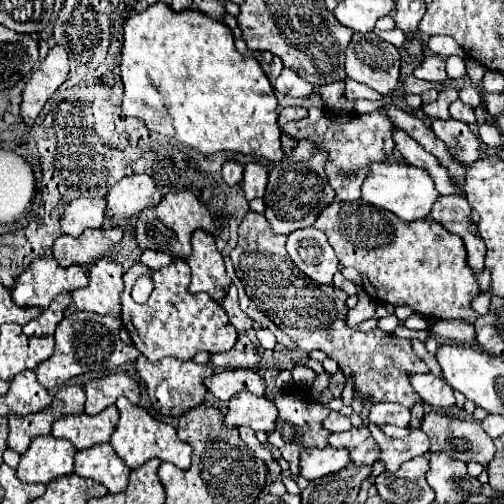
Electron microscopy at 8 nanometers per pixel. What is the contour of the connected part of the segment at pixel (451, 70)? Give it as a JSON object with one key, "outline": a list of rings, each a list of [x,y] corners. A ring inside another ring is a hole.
{"outline":[[[450,56],[446,60],[446,71],[450,79],[456,80],[466,74],[465,62],[458,56]]]}

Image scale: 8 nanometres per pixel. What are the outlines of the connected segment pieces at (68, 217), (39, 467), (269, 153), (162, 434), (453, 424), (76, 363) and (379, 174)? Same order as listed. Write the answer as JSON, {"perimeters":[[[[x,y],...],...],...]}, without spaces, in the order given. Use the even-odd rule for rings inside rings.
{"perimeters":[[[[76,199],[66,205],[66,211],[60,219],[62,231],[72,237],[80,237],[84,229],[96,229],[102,227],[104,221],[104,209],[106,201],[104,199]]],[[[52,435],[36,437],[30,449],[20,457],[16,475],[22,483],[50,483],[54,477],[70,475],[74,469],[76,447],[70,441]]],[[[164,3],[150,5],[124,23],[120,69],[124,83],[122,109],[126,115],[142,119],[148,129],[168,135],[172,131],[180,143],[204,155],[232,151],[256,159],[262,157],[272,163],[282,161],[284,153],[280,155],[280,127],[276,123],[278,99],[274,97],[274,87],[254,57],[244,57],[236,51],[232,31],[222,21],[214,21],[196,9],[174,13]]],[[[118,397],[116,401],[116,407],[120,411],[120,421],[116,423],[116,429],[112,433],[112,439],[110,439],[110,445],[114,447],[116,455],[130,467],[130,469],[136,469],[140,467],[142,463],[146,463],[148,459],[152,457],[158,457],[162,461],[170,461],[174,463],[176,467],[180,469],[188,469],[190,467],[190,453],[192,453],[192,447],[184,441],[178,439],[176,435],[176,429],[168,423],[162,423],[162,421],[156,421],[146,409],[142,409],[140,405],[132,405],[126,397]]],[[[430,411],[424,415],[422,431],[430,439],[430,451],[448,451],[452,459],[464,463],[478,461],[480,465],[488,465],[496,453],[494,441],[472,419],[448,419],[442,413]]],[[[76,311],[64,317],[54,333],[56,347],[54,347],[52,357],[42,361],[36,367],[40,385],[46,389],[52,389],[52,387],[64,385],[68,379],[82,375],[86,371],[104,373],[104,371],[114,371],[118,365],[126,361],[136,361],[140,351],[134,345],[126,345],[120,341],[120,335],[118,335],[120,329],[122,329],[120,317],[108,317],[108,315],[102,317],[96,313],[88,313],[88,311]]],[[[392,161],[376,163],[376,165],[372,165],[370,175],[362,185],[362,199],[366,203],[386,209],[404,221],[426,219],[438,197],[440,197],[440,193],[436,191],[436,185],[434,185],[432,177],[428,175],[428,171],[416,169],[414,165],[408,165],[408,163],[392,163]]]]}

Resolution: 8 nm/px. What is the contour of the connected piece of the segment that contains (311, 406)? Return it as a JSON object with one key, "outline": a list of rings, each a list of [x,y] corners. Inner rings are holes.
{"outline":[[[278,391],[270,395],[272,403],[278,407],[278,419],[276,419],[276,429],[268,433],[268,443],[278,447],[282,457],[290,463],[290,469],[298,475],[298,455],[302,449],[308,447],[326,447],[328,445],[328,429],[324,429],[324,419],[328,417],[328,409],[324,405],[316,405],[310,395],[300,391],[300,395],[292,391]]]}

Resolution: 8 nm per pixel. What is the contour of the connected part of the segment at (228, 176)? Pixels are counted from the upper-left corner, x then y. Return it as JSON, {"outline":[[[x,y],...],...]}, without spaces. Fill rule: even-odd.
{"outline":[[[228,161],[222,167],[222,177],[228,185],[238,185],[242,181],[242,173],[244,173],[244,167],[234,163],[234,161]]]}

